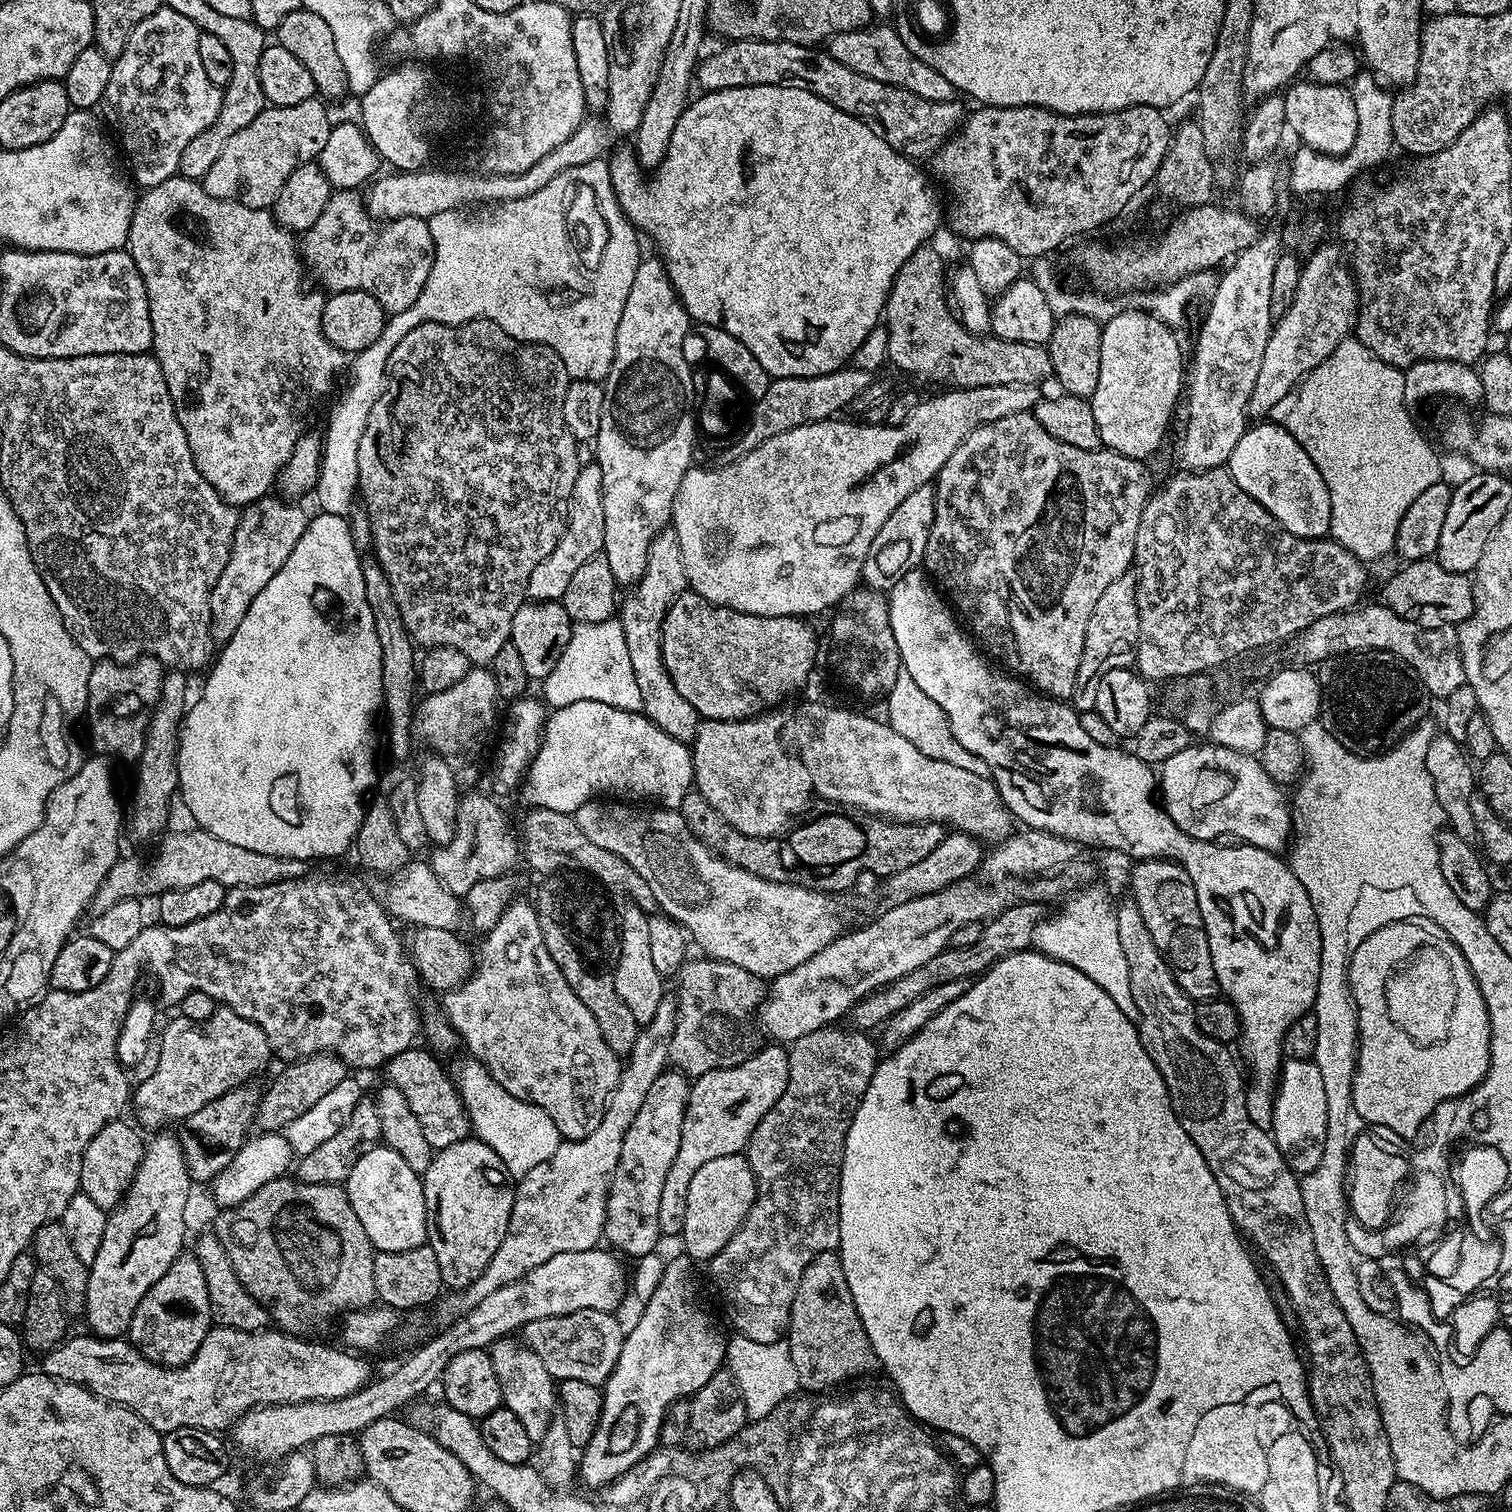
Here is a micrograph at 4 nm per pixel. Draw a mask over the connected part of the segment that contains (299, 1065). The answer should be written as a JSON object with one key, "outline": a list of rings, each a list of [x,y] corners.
{"outline":[[[319,1052],[316,1056],[307,1056],[283,1065],[284,1069],[272,1080],[272,1085],[263,1089],[260,1105],[256,1111],[255,1127],[260,1132],[280,1132],[288,1127],[294,1118],[302,1118],[314,1102],[321,1100],[325,1094],[330,1094],[334,1086],[338,1086],[346,1078],[346,1065],[327,1052]]]}

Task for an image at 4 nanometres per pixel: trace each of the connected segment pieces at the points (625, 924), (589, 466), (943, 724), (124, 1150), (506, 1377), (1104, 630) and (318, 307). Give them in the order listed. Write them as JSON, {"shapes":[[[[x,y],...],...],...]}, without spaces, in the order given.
{"shapes":[[[[631,902],[625,903],[625,908],[619,909],[620,952],[617,955],[615,967],[612,969],[614,988],[618,998],[626,1002],[630,1014],[641,1026],[650,1022],[658,1010],[658,1002],[666,994],[665,977],[658,970],[654,970],[654,961],[650,955],[650,922],[649,913]]],[[[594,462],[581,463],[578,478],[574,478],[574,494],[568,503],[568,528],[562,534],[558,546],[538,562],[534,574],[530,574],[526,585],[526,596],[529,601],[555,600],[563,601],[566,586],[570,578],[590,558],[601,555],[604,550],[606,534],[606,517],[602,515],[602,470]]],[[[901,667],[894,686],[885,697],[886,703],[886,722],[892,729],[897,730],[902,738],[907,738],[922,754],[927,757],[935,758],[938,761],[948,762],[952,766],[959,766],[962,770],[969,770],[972,774],[978,774],[979,777],[989,777],[991,772],[986,762],[977,755],[970,754],[968,750],[953,736],[950,730],[949,722],[945,718],[945,712],[941,710],[932,698],[927,697],[918,684],[912,679],[910,672]]],[[[124,1118],[111,1120],[109,1124],[102,1126],[102,1130],[98,1130],[98,1134],[94,1134],[94,1138],[90,1138],[90,1142],[82,1154],[80,1191],[85,1192],[98,1206],[102,1206],[105,1210],[111,1210],[120,1203],[121,1198],[126,1194],[126,1190],[132,1185],[134,1174],[144,1157],[145,1141],[140,1140],[139,1134],[141,1135],[141,1133],[131,1123],[128,1125],[126,1121],[127,1119]]],[[[516,1338],[494,1341],[490,1345],[490,1355],[494,1374],[498,1374],[503,1407],[514,1410],[514,1414],[518,1414],[518,1422],[522,1422],[526,1434],[530,1434],[532,1441],[540,1441],[542,1434],[550,1430],[550,1422],[558,1412],[558,1388],[546,1370],[546,1366],[542,1366],[542,1358],[538,1358],[538,1354],[531,1352]]],[[[1129,574],[1106,586],[1102,598],[1098,598],[1094,606],[1094,614],[1090,614],[1090,626],[1086,626],[1086,642],[1082,646],[1082,662],[1078,666],[1078,678],[1074,682],[1074,694],[1070,701],[1077,713],[1096,711],[1098,682],[1110,674],[1110,670],[1135,665],[1139,640],[1136,577]]],[[[179,174],[170,177],[166,182],[158,182],[158,186],[147,189],[137,199],[126,250],[134,258],[134,266],[138,266],[138,274],[142,274],[142,282],[146,286],[152,327],[150,352],[155,356],[158,366],[162,366],[162,374],[166,378],[170,398],[176,407],[176,417],[186,434],[190,454],[202,478],[206,478],[206,482],[214,486],[214,490],[226,503],[233,506],[253,504],[255,500],[260,500],[273,491],[280,471],[286,466],[290,454],[294,454],[294,446],[298,446],[298,442],[306,434],[307,428],[304,427],[308,424],[312,407],[331,390],[332,379],[343,368],[345,371],[345,353],[340,352],[338,346],[334,346],[322,330],[325,293],[320,290],[304,292],[306,265],[298,247],[297,237],[281,226],[269,209],[251,208],[233,200],[210,198],[201,181],[191,180]]]]}

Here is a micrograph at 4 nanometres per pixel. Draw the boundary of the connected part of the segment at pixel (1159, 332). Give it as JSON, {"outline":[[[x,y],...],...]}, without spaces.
{"outline":[[[1133,306],[1129,312],[1124,310],[1117,311],[1116,315],[1109,316],[1103,321],[1100,333],[1102,334],[1102,358],[1098,366],[1098,386],[1094,386],[1094,394],[1090,397],[1090,403],[1094,410],[1094,422],[1098,422],[1098,434],[1103,447],[1110,449],[1111,452],[1122,454],[1126,458],[1147,461],[1148,456],[1152,455],[1164,440],[1164,434],[1168,430],[1168,423],[1172,420],[1172,411],[1177,411],[1178,401],[1182,396],[1182,385],[1186,380],[1186,352],[1180,349],[1180,344],[1176,341],[1177,333],[1163,324],[1158,318],[1154,318],[1151,312],[1141,310]]]}

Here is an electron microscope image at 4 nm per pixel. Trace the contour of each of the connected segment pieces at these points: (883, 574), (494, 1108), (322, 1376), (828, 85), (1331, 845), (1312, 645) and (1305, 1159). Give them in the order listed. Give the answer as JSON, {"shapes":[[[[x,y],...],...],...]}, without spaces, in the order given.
{"shapes":[[[[923,484],[902,501],[902,506],[882,522],[882,530],[874,534],[870,550],[860,571],[863,583],[877,590],[890,590],[902,578],[902,574],[919,569],[924,562],[926,542],[930,538],[930,526],[934,526],[934,502],[936,489],[932,484]]],[[[468,1058],[465,1061],[460,1068],[458,1087],[475,1139],[486,1142],[486,1146],[490,1146],[490,1150],[494,1150],[494,1154],[502,1158],[509,1176],[519,1178],[530,1174],[534,1166],[546,1162],[546,1158],[550,1158],[550,1154],[554,1154],[554,1150],[558,1150],[562,1143],[558,1126],[554,1126],[554,1118],[550,1118],[546,1110],[522,1098],[514,1098],[514,1094],[502,1090],[502,1086],[494,1082],[486,1066],[482,1066],[477,1060]]],[[[213,1326],[198,1346],[198,1354],[194,1354],[190,1362],[181,1368],[163,1368],[161,1364],[147,1360],[135,1344],[127,1339],[105,1340],[91,1334],[69,1335],[58,1347],[43,1353],[42,1371],[53,1380],[82,1384],[87,1392],[101,1396],[113,1406],[129,1408],[131,1412],[139,1414],[155,1432],[163,1434],[179,1428],[201,1428],[219,1433],[220,1428],[227,1429],[235,1424],[251,1408],[262,1408],[266,1404],[301,1404],[307,1400],[337,1400],[364,1387],[370,1379],[368,1364],[364,1361],[367,1359],[340,1348],[315,1344],[312,1338],[290,1336],[279,1330],[247,1332]]],[[[734,40],[723,46],[725,48],[720,48],[717,52],[710,53],[709,51],[696,66],[694,80],[697,85],[701,84],[704,92],[717,92],[742,86],[774,86],[775,84],[785,84],[791,88],[805,88],[818,94],[818,98],[830,102],[830,106],[838,106],[838,110],[860,117],[875,132],[879,132],[883,140],[890,142],[894,150],[898,150],[903,156],[909,158],[921,158],[920,156],[928,158],[939,152],[941,146],[955,134],[966,115],[966,108],[963,108],[956,100],[930,102],[910,90],[902,90],[898,86],[878,82],[878,78],[866,78],[866,74],[858,74],[858,70],[850,70],[850,66],[842,66],[842,62],[829,56],[827,51],[817,50],[807,44],[781,40]]],[[[1320,722],[1306,726],[1299,737],[1306,767],[1295,785],[1296,793],[1290,796],[1294,829],[1290,863],[1298,882],[1306,886],[1318,918],[1322,938],[1318,992],[1344,992],[1344,956],[1348,956],[1350,938],[1355,929],[1365,928],[1371,920],[1380,918],[1381,906],[1394,906],[1399,916],[1406,916],[1409,921],[1412,912],[1424,912],[1424,916],[1432,916],[1432,926],[1451,940],[1470,918],[1472,924],[1484,924],[1483,915],[1462,906],[1454,898],[1454,890],[1446,886],[1446,878],[1442,878],[1436,834],[1446,821],[1434,794],[1434,782],[1426,770],[1426,750],[1430,750],[1433,735],[1434,729],[1428,722],[1421,722],[1393,747],[1367,758],[1348,752]]],[[[1380,602],[1366,604],[1355,610],[1335,612],[1333,616],[1318,618],[1318,622],[1305,628],[1294,640],[1297,654],[1305,660],[1301,661],[1305,665],[1316,666],[1321,661],[1344,653],[1386,651],[1406,661],[1417,672],[1429,697],[1448,697],[1458,686],[1466,683],[1460,646],[1451,631],[1440,626],[1423,628],[1423,623],[1402,618]]],[[[1311,1059],[1288,1060],[1282,1064],[1276,1089],[1274,1122],[1270,1132],[1280,1147],[1284,1161],[1297,1174],[1307,1174],[1316,1169],[1318,1162],[1324,1160],[1326,1150],[1326,1126],[1328,1125],[1328,1107],[1326,1089],[1322,1087],[1322,1074]]]]}

